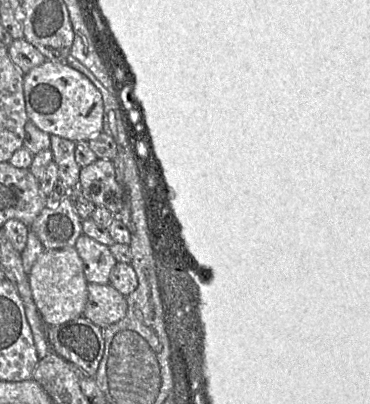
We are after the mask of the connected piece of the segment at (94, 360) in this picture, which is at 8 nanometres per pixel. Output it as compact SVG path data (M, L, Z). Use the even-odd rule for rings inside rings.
M84 316L63 324L47 326L46 338L51 350L94 377L103 355L102 328Z

